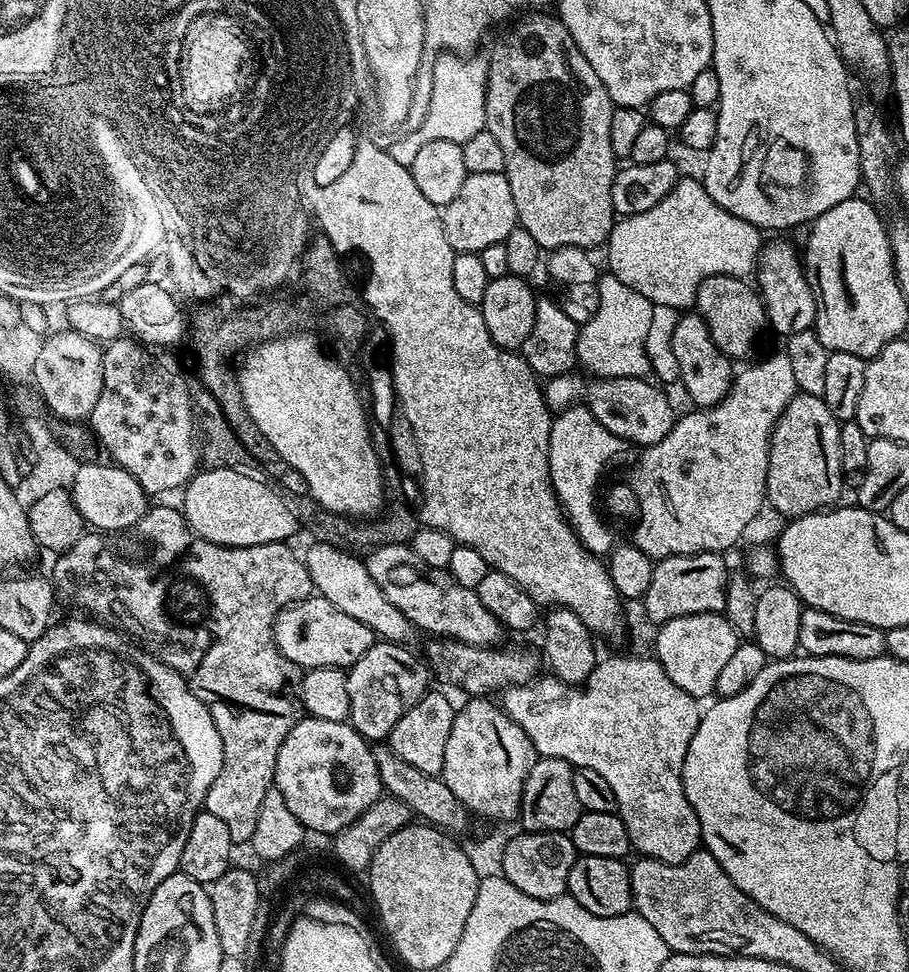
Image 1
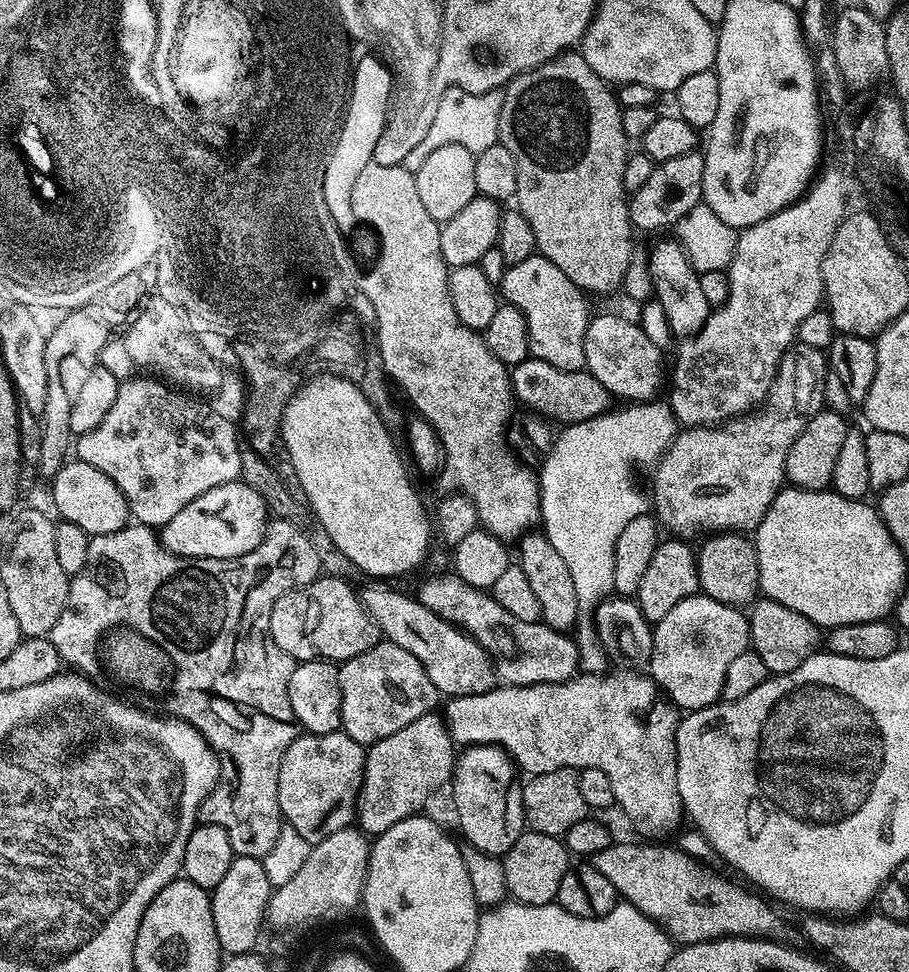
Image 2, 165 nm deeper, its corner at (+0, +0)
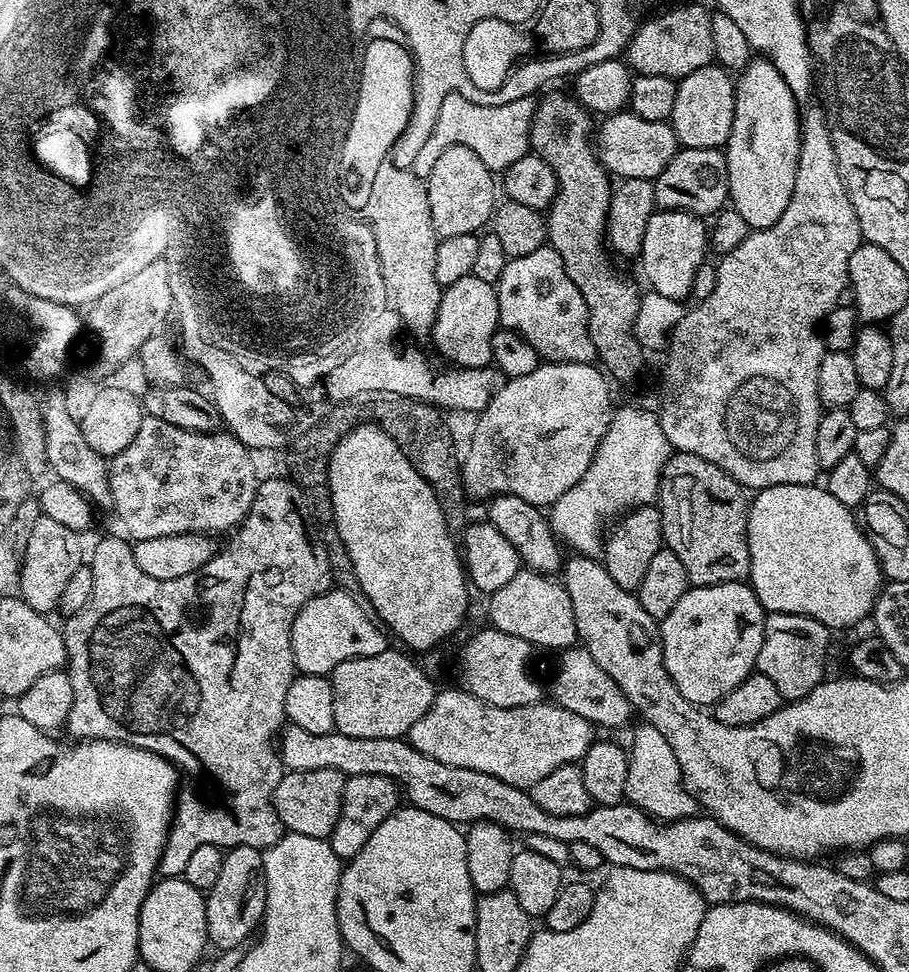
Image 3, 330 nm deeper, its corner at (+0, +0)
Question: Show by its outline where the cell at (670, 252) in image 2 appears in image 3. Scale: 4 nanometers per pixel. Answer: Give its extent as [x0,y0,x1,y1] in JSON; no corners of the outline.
[638,208,710,301]

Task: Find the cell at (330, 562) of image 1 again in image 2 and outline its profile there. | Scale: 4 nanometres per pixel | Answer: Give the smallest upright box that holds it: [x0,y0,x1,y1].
[358,582,498,697]

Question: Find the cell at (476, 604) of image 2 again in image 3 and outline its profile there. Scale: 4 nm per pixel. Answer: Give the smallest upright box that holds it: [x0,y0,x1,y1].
[551,646,634,729]

